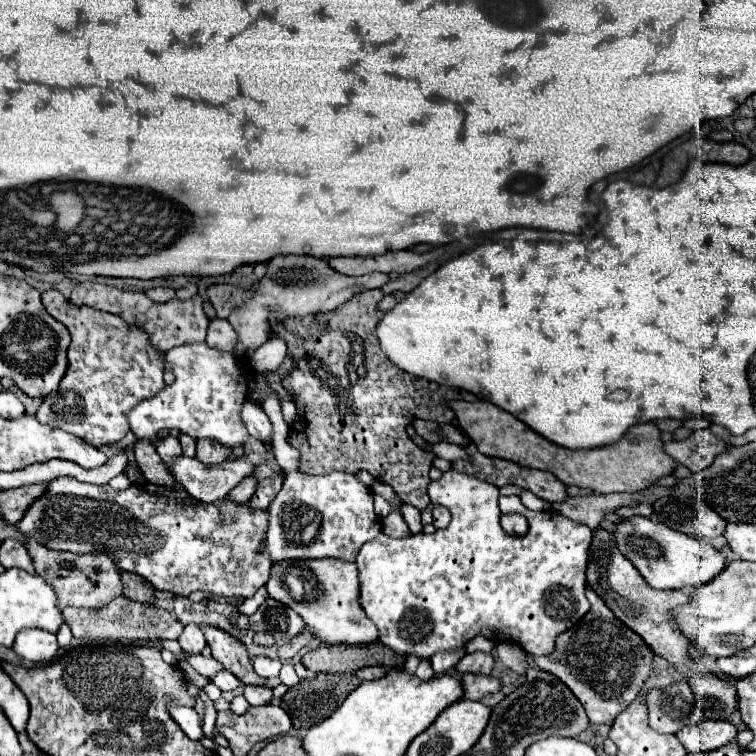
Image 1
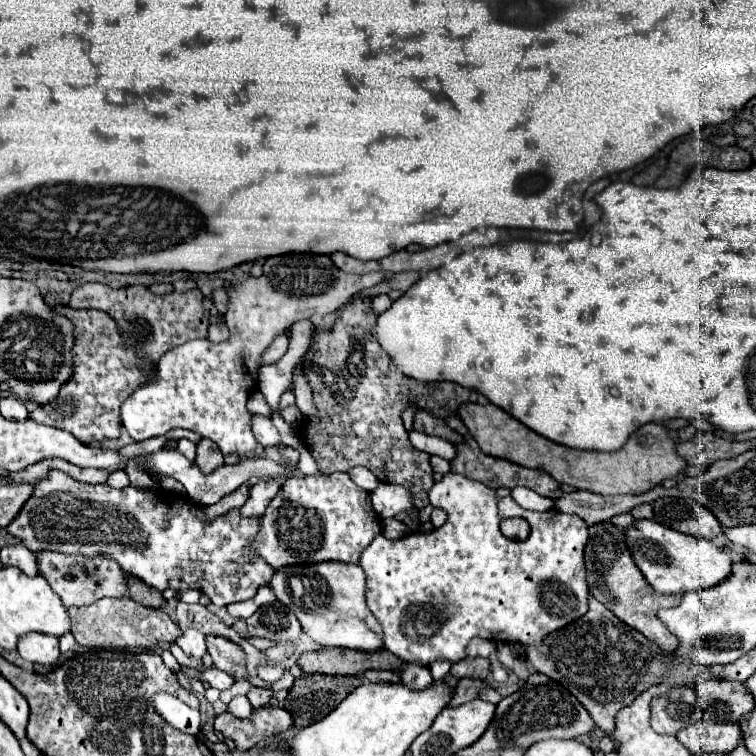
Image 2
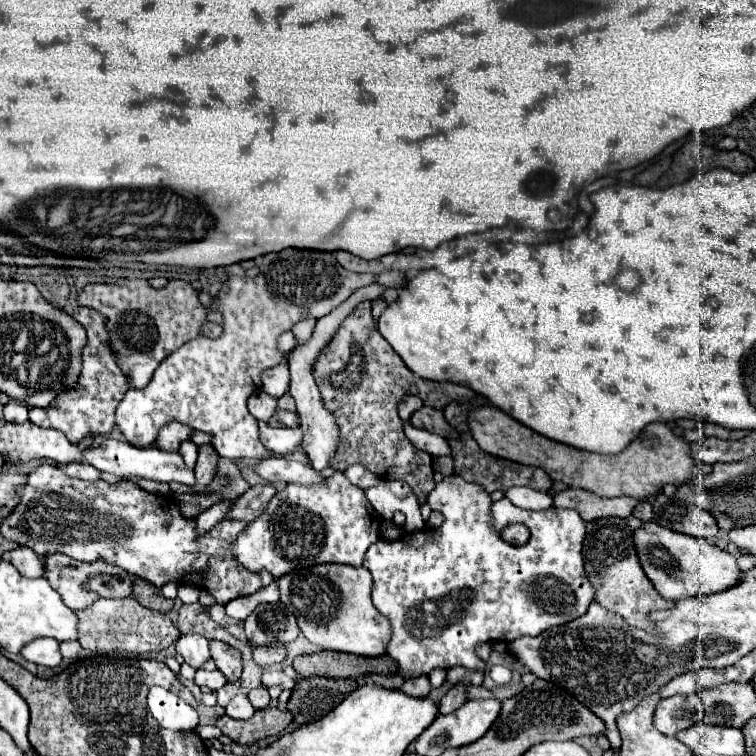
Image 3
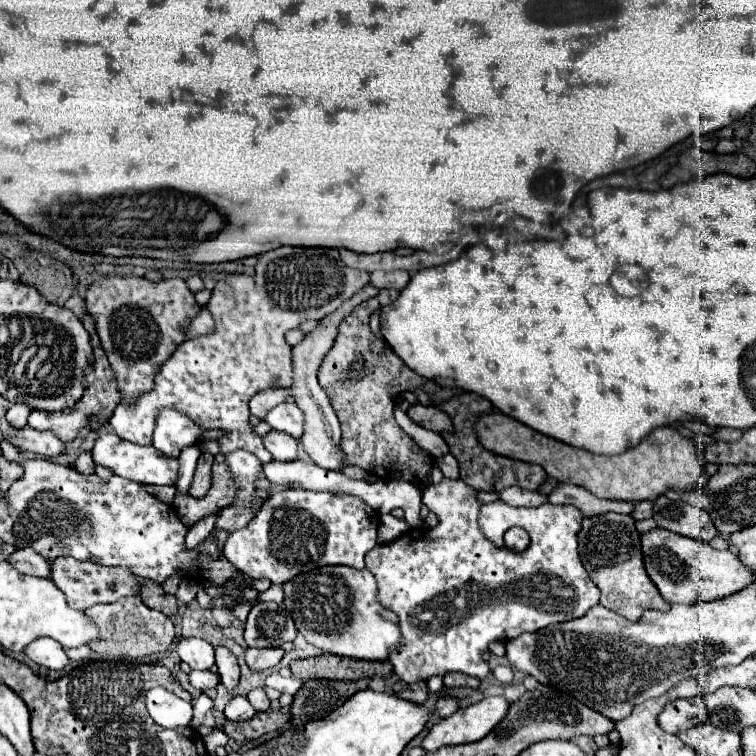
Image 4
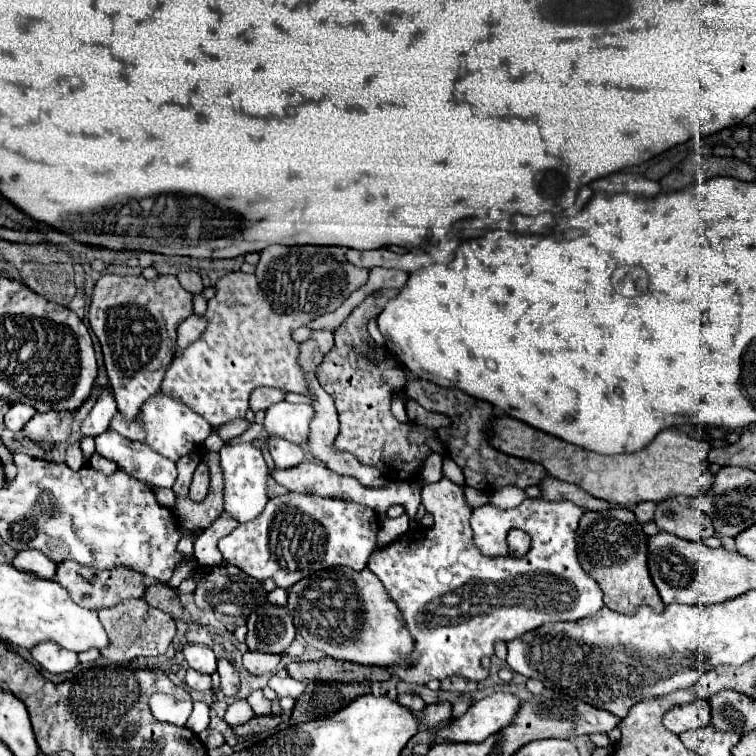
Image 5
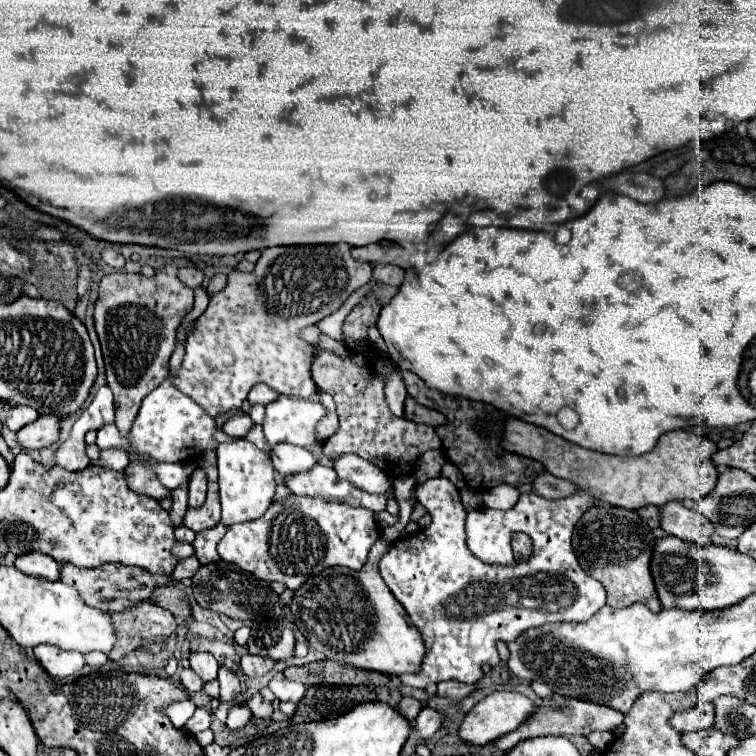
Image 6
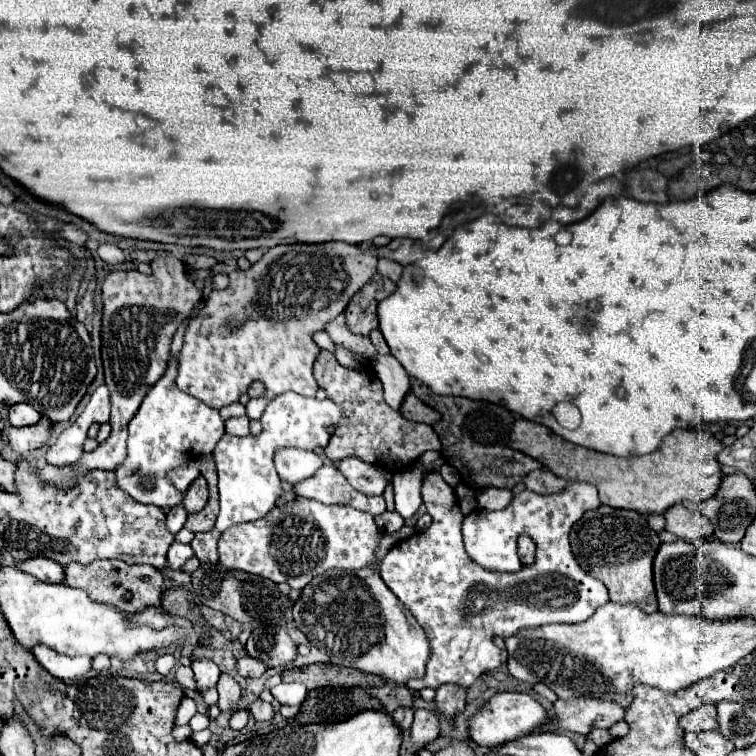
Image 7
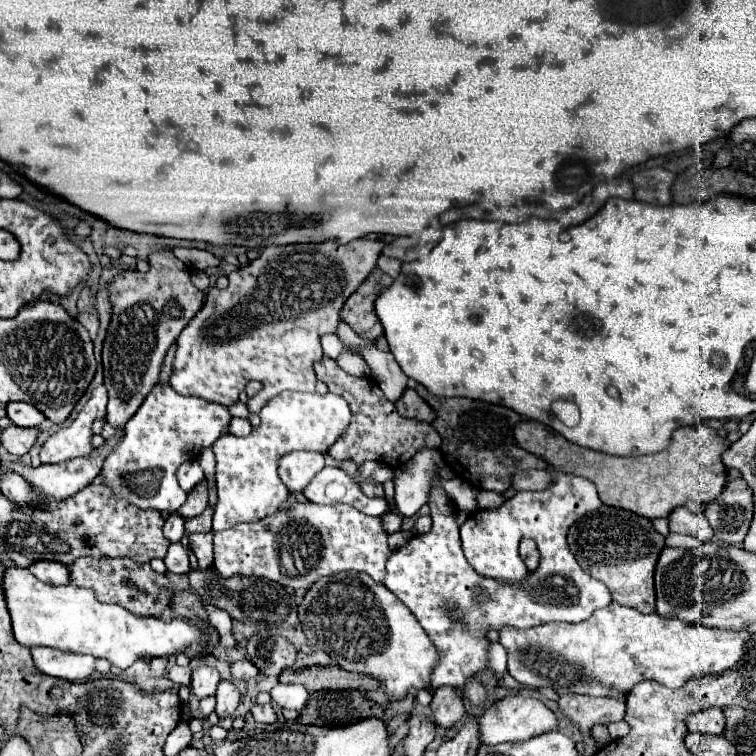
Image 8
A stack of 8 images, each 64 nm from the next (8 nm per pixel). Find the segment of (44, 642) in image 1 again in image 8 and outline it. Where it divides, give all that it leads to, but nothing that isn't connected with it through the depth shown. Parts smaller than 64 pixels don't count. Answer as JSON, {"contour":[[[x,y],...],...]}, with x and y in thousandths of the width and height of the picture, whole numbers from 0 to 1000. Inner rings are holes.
{"contour":[[[42,857],[48,884],[69,897],[103,902],[127,889],[127,870],[103,862],[85,862],[77,857]]]}

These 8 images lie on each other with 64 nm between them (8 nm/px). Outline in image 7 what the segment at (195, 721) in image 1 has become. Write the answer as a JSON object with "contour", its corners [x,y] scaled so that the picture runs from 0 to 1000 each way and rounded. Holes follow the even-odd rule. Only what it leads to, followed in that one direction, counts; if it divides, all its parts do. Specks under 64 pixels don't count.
{"contour":[[[243,923],[235,934],[235,942],[233,942],[233,960],[241,960],[241,958],[249,958],[251,950],[259,944],[259,934],[257,934],[257,926],[254,923]]]}

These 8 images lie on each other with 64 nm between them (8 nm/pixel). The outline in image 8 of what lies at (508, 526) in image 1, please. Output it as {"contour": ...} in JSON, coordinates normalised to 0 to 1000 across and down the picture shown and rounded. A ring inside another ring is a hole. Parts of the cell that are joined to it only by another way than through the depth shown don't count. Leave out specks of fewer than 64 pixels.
{"contour":[[[693,712],[693,714],[688,717],[688,735],[690,735],[690,741],[693,741],[693,746],[696,746],[696,751],[698,751],[701,757],[706,757],[706,754],[712,751],[714,735],[712,735],[712,725],[709,725],[709,717],[706,717],[706,714]]]}

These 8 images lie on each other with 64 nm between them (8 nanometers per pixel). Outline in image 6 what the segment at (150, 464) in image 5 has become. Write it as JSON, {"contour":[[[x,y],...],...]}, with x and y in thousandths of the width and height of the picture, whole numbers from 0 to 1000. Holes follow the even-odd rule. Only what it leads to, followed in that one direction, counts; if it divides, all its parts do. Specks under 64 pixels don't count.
{"contour":[[[143,561],[128,571],[127,589],[132,595],[143,593],[153,593],[153,590],[164,590],[164,582],[159,579],[156,569],[151,561]],[[209,614],[204,622],[206,622],[212,638],[225,648],[235,646],[238,640],[246,640],[246,619],[243,619],[243,614]]]}

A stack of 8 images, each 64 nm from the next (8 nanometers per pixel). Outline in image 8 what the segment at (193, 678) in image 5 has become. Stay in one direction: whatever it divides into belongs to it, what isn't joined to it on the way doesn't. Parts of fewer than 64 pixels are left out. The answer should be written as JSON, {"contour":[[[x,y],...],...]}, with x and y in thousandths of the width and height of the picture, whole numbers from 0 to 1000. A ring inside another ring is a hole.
{"contour":[[[228,878],[228,881],[222,884],[220,894],[222,894],[228,902],[233,902],[233,905],[243,905],[243,907],[251,905],[251,884],[238,884],[238,881]]]}

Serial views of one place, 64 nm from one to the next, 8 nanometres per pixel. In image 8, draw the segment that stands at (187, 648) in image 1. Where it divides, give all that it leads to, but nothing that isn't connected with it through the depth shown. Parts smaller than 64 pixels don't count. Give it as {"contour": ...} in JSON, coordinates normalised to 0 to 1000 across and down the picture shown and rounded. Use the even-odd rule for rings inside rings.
{"contour":[[[259,884],[257,892],[254,892],[251,913],[262,926],[267,926],[267,923],[286,918],[288,902],[291,902],[291,894],[283,884]]]}

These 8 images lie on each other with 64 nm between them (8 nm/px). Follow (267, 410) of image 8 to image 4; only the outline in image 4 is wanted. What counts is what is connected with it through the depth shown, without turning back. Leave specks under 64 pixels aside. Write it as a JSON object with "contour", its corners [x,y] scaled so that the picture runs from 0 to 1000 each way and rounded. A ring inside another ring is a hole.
{"contour":[[[381,532],[368,534],[352,548],[352,558],[357,561],[360,569],[378,571],[392,582],[397,582],[402,574],[402,545],[397,545],[392,534],[381,534]],[[323,595],[304,598],[296,606],[312,640],[312,659],[307,669],[323,667],[328,675],[339,677],[347,669],[347,659],[341,656],[341,627],[347,624],[347,608]]]}

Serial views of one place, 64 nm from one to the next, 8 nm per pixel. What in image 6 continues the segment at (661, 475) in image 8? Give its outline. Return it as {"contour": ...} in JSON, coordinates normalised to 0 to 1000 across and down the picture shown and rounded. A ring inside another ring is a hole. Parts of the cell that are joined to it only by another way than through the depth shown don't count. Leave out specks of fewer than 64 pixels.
{"contour":[[[672,553],[664,590],[672,598],[717,611],[728,627],[754,635],[772,648],[780,648],[794,664],[831,675],[847,675],[852,669],[876,672],[889,661],[907,659],[923,664],[942,651],[950,635],[950,624],[942,611],[942,601],[950,595],[950,590],[937,579],[921,579],[918,574],[905,569],[892,569],[873,577],[868,593],[857,601],[823,606],[775,595],[725,571],[717,563],[698,561],[685,553]]]}

